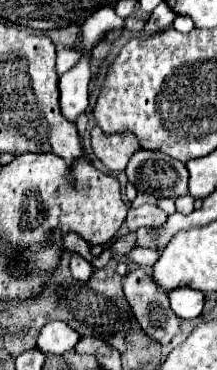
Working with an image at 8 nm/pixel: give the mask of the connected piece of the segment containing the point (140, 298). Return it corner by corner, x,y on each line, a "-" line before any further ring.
137,269
125,275
123,291
139,327
149,339
155,339
165,347
179,335
181,319
171,311
167,293
159,291
145,271

